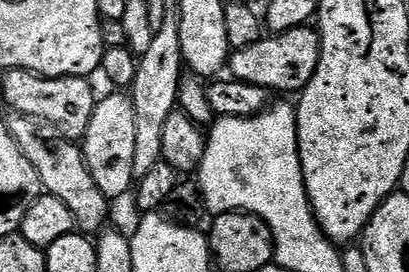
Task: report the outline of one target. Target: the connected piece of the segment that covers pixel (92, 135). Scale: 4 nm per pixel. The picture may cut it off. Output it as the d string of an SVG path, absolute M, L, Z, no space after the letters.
M111 92L108 98L100 97L95 104L93 120L81 139L83 158L93 176L93 184L101 188L108 199L115 200L132 189L136 181L133 172L133 152L135 151L135 129L133 124L133 104L130 97L123 92Z

